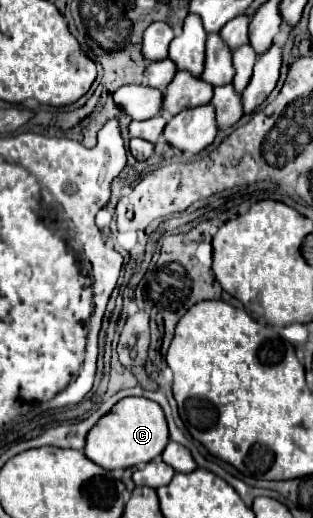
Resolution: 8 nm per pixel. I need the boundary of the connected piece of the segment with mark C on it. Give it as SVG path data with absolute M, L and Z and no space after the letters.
M126 397L90 429L86 437L86 455L104 469L128 469L158 457L168 441L168 425L160 405L144 397Z

